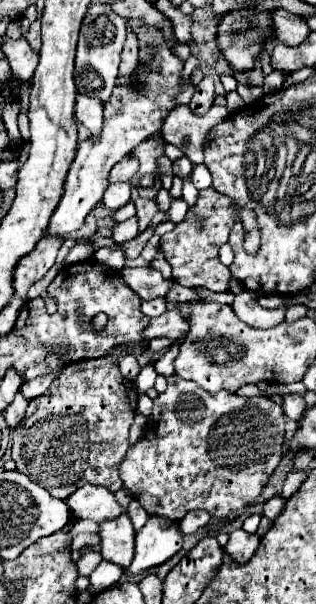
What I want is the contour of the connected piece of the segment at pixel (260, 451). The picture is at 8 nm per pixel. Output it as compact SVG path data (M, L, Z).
M176 374L168 376L168 388L154 400L144 436L136 444L130 444L120 464L124 488L130 490L150 516L180 520L188 512L204 508L214 518L230 518L236 510L252 504L260 496L274 468L282 460L284 424L282 408L268 396L242 398L226 390L210 394L198 384L182 380Z

